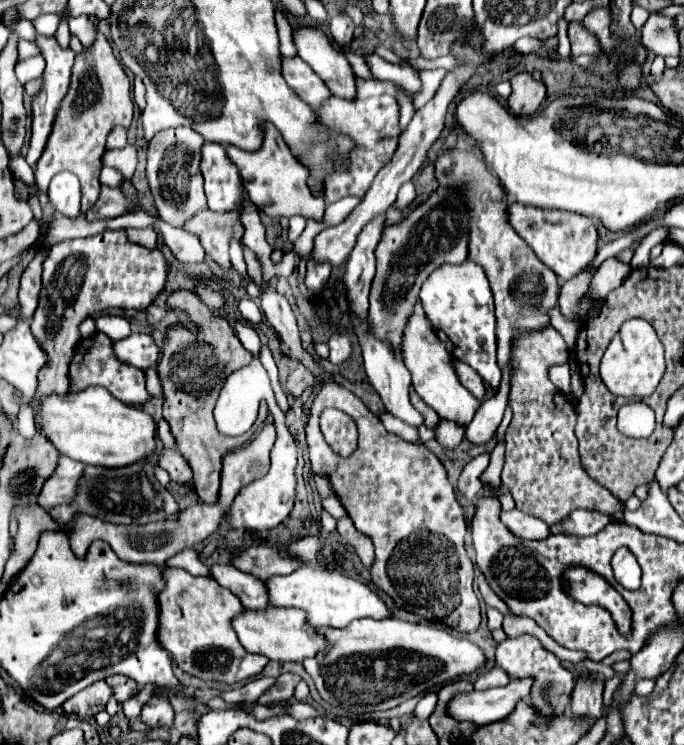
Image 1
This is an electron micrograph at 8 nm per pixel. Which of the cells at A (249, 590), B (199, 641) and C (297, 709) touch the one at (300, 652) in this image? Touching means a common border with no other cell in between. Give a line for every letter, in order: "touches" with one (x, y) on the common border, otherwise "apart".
A: touches (259, 610)
B: touches (241, 643)
C: apart

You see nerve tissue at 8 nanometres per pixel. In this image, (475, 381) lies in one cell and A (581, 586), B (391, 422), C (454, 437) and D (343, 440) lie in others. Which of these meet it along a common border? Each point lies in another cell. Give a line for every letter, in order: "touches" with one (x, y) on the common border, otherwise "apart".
A: apart
B: apart
C: apart
D: apart

